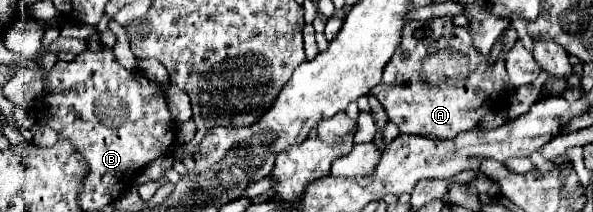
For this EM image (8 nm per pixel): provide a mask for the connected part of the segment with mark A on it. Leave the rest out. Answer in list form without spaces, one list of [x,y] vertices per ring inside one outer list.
[[[435,17],[429,21],[409,21],[403,25],[401,33],[403,33],[403,41],[397,47],[397,53],[389,59],[389,65],[385,65],[381,85],[373,89],[373,95],[379,99],[389,121],[399,127],[401,135],[453,139],[461,131],[477,129],[477,123],[489,111],[489,103],[499,97],[505,97],[511,91],[509,77],[505,73],[503,55],[513,47],[513,41],[517,39],[517,33],[513,27],[509,27],[503,33],[505,51],[501,53],[501,59],[493,67],[487,65],[487,57],[481,57],[481,53],[473,49],[469,29],[457,27],[451,17]]]

